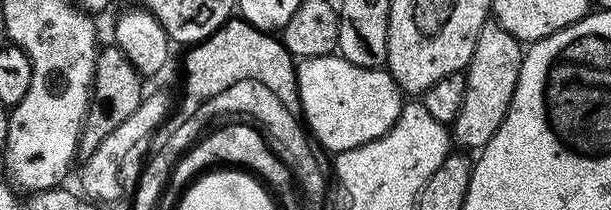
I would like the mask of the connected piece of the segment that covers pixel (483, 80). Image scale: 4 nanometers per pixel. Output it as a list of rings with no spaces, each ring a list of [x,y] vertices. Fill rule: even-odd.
[[[488,22],[481,26],[481,34],[475,43],[471,61],[465,69],[467,89],[463,99],[463,112],[467,114],[459,115],[449,128],[458,147],[460,144],[463,148],[482,150],[491,141],[493,134],[501,126],[507,105],[511,103],[511,96],[515,93],[519,65],[522,64],[524,55],[520,41],[506,32],[498,22]],[[469,112],[475,116],[467,116]]]

